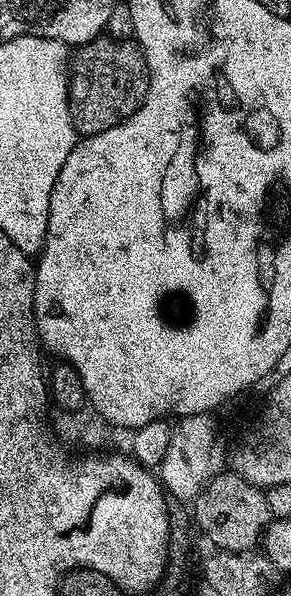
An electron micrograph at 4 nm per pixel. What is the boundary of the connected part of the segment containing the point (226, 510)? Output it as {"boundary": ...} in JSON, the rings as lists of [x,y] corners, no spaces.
{"boundary":[[[228,471],[217,472],[220,480],[214,481],[213,487],[201,497],[200,503],[192,507],[192,515],[196,527],[205,531],[214,549],[249,554],[253,547],[256,549],[260,545],[265,527],[271,519],[267,498],[256,484],[247,482],[236,471]]]}

